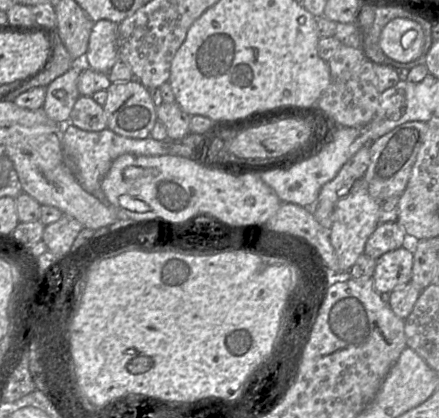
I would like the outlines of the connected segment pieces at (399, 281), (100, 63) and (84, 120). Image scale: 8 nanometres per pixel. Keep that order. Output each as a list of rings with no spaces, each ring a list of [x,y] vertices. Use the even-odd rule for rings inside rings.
[[[412,242],[396,250],[389,251],[376,260],[373,274],[375,290],[379,293],[391,293],[411,281],[413,267]]]
[[[106,19],[94,22],[81,63],[92,70],[108,74],[118,56],[118,24]]]
[[[79,96],[70,114],[70,124],[85,131],[101,131],[107,128],[103,106],[91,96]]]

